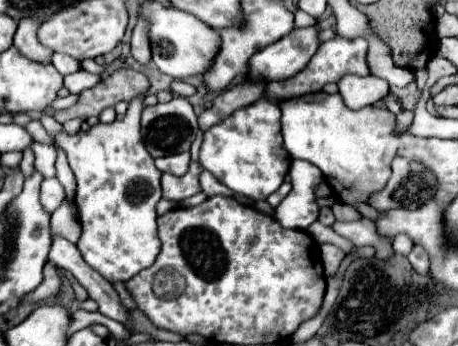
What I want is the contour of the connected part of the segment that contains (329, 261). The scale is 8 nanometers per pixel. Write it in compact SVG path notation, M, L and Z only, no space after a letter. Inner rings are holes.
M321 245L319 249L321 249L321 263L325 267L325 277L331 279L335 275L335 271L337 271L339 263L343 261L345 253L335 245Z

